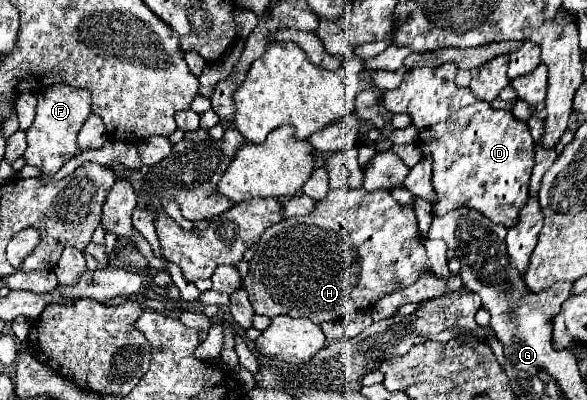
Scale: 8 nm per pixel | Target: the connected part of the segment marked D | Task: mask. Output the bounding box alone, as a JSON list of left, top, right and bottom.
[383,64,535,228]

